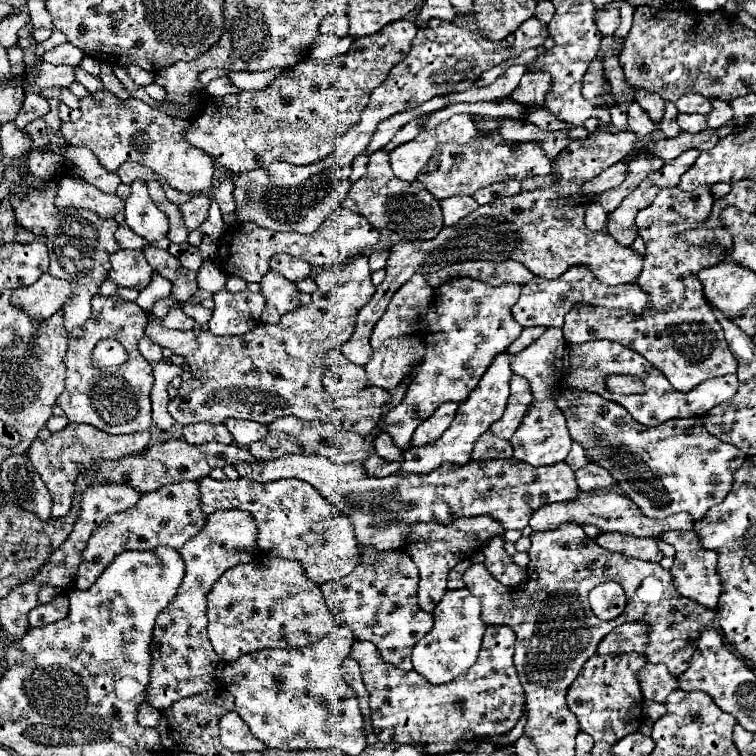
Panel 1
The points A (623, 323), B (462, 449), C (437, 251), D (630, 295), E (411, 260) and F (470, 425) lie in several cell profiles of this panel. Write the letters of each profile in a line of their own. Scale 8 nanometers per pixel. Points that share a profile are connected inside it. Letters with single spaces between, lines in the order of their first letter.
A
B F
C E
D

